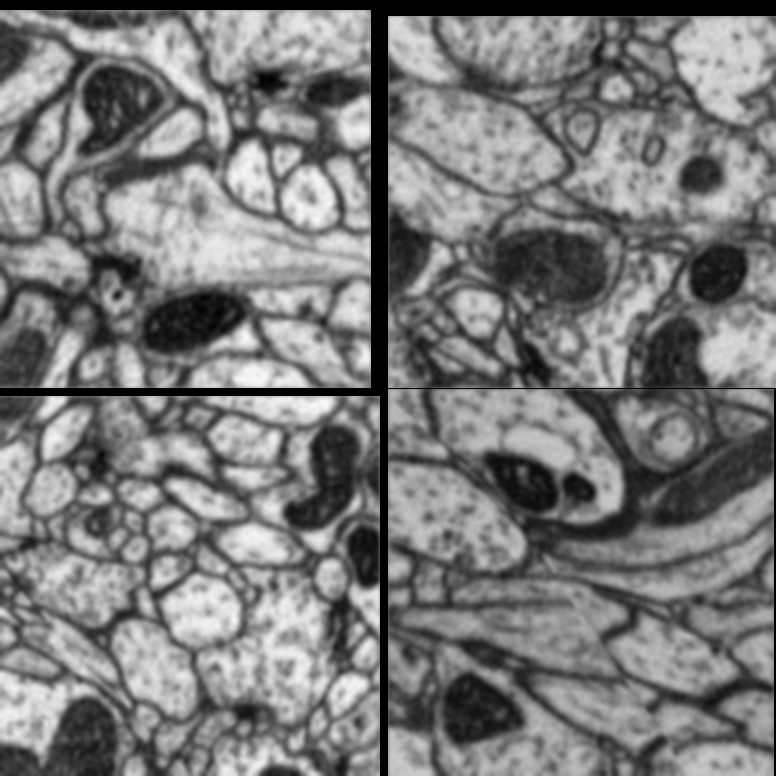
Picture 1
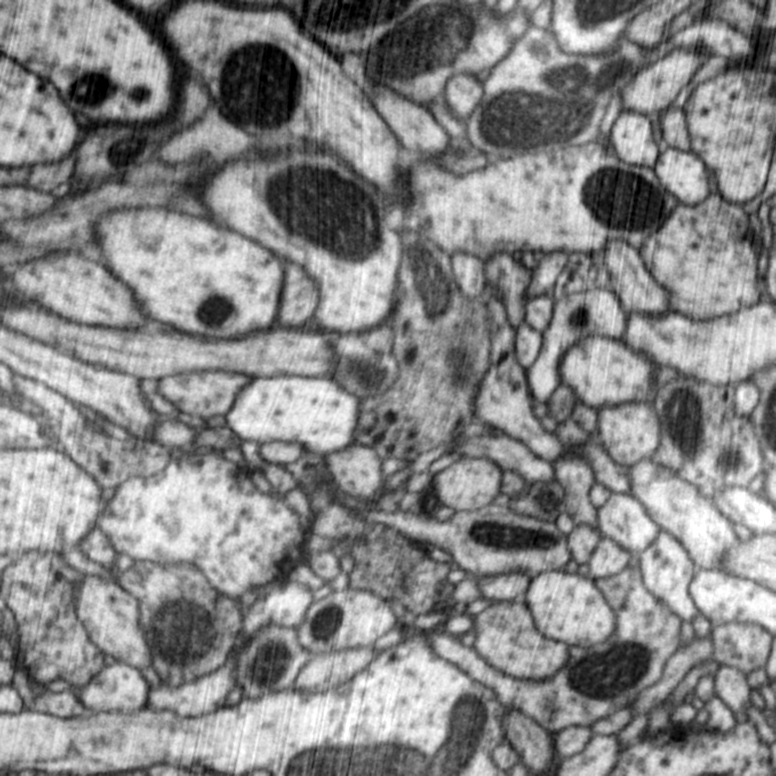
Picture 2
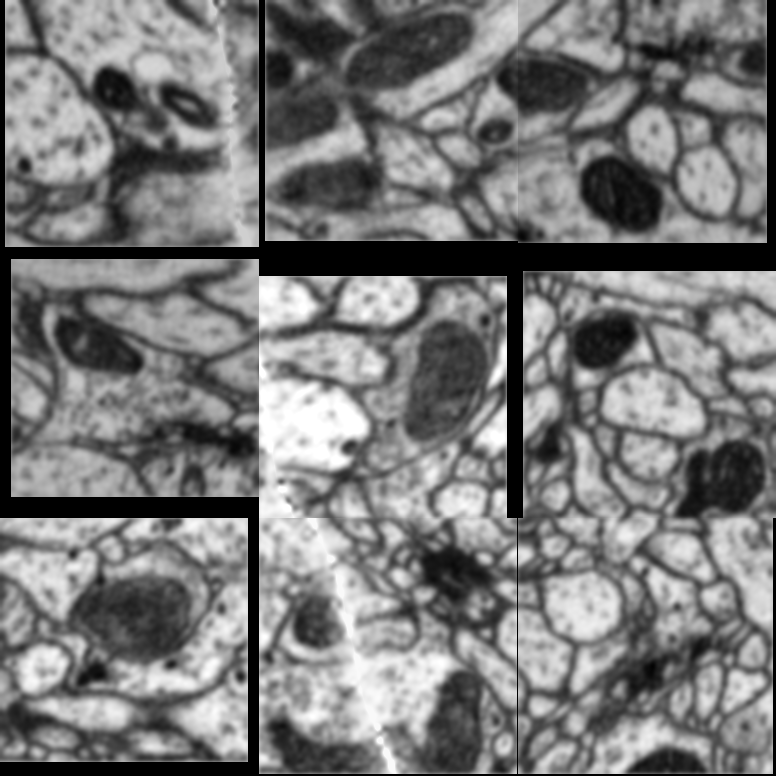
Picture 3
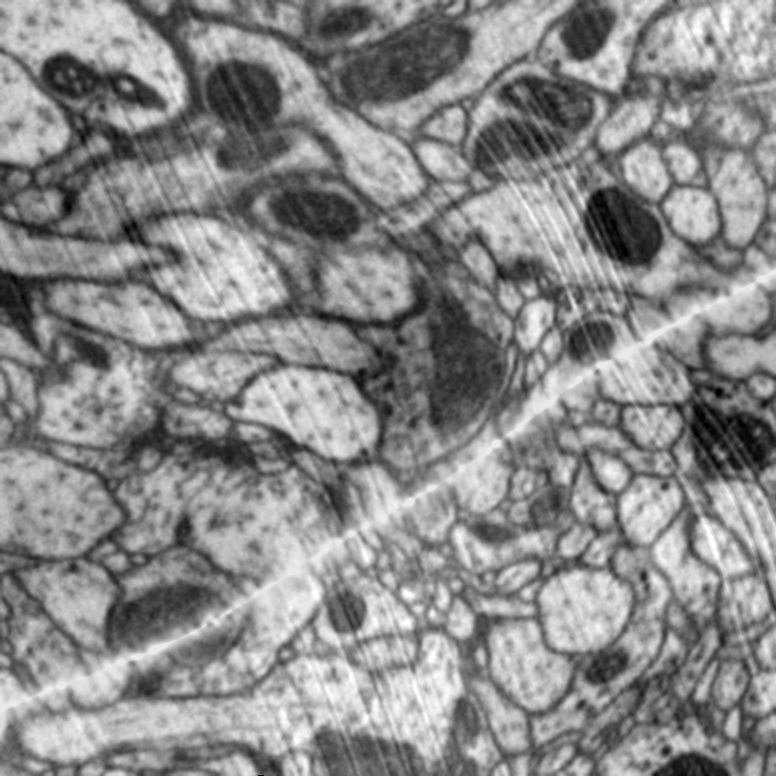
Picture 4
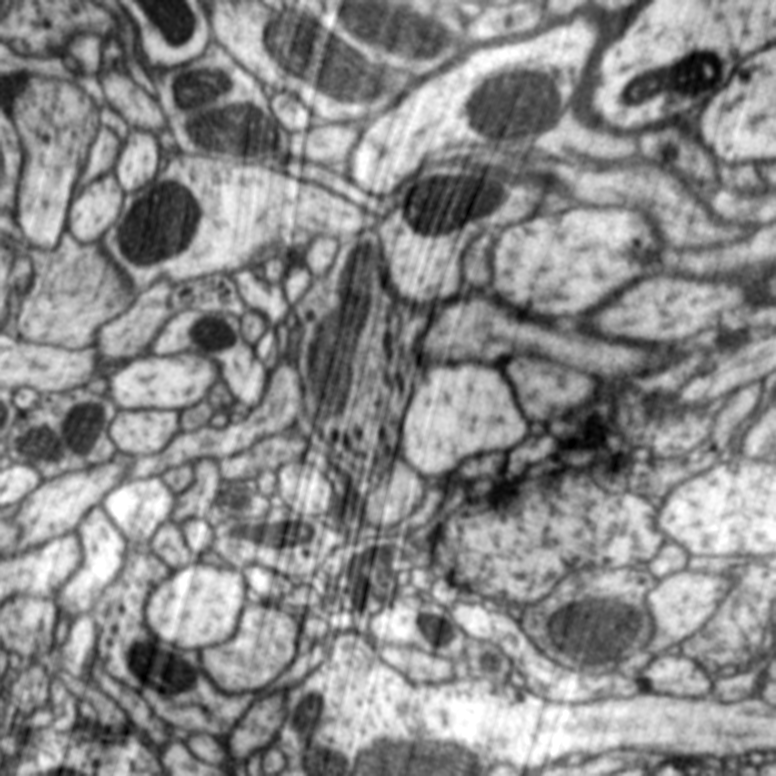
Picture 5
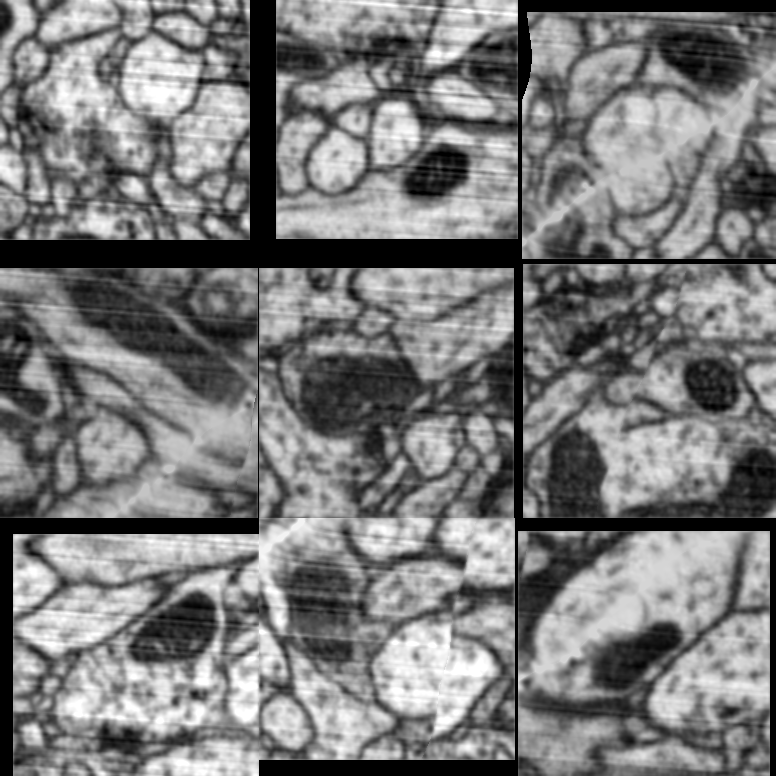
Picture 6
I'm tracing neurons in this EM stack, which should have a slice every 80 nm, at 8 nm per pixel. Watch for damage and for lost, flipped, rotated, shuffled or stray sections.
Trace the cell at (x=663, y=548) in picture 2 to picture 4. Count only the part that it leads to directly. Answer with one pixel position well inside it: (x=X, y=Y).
(x=698, y=587)

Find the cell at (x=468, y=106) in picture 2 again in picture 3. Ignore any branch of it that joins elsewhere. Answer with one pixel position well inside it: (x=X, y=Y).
(x=453, y=115)

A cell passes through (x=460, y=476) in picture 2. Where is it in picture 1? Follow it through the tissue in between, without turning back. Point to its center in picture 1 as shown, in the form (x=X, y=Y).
(x=54, y=487)

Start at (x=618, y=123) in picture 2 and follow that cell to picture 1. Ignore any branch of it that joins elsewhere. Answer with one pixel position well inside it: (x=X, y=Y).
(x=248, y=174)

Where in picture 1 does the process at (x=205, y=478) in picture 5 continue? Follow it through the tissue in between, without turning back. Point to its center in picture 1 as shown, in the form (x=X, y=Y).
(x=171, y=526)

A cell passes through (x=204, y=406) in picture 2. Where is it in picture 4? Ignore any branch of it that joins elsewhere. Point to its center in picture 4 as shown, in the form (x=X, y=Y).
(x=218, y=376)

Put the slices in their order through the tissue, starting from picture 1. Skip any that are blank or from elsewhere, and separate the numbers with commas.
1, 6, 3, 4, 5, 2

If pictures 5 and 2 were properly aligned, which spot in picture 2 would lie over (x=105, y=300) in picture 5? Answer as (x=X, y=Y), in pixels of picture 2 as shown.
(x=679, y=262)

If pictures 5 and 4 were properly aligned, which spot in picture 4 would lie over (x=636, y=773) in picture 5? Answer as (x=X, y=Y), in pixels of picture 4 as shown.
(x=161, y=775)

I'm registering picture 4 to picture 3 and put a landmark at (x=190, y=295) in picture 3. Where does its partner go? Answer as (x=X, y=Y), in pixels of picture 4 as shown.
(x=163, y=292)

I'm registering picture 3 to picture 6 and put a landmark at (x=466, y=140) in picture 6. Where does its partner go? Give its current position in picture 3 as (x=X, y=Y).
(x=585, y=158)

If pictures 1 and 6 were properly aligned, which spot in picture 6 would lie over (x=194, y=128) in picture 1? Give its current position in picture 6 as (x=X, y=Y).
(x=449, y=97)

